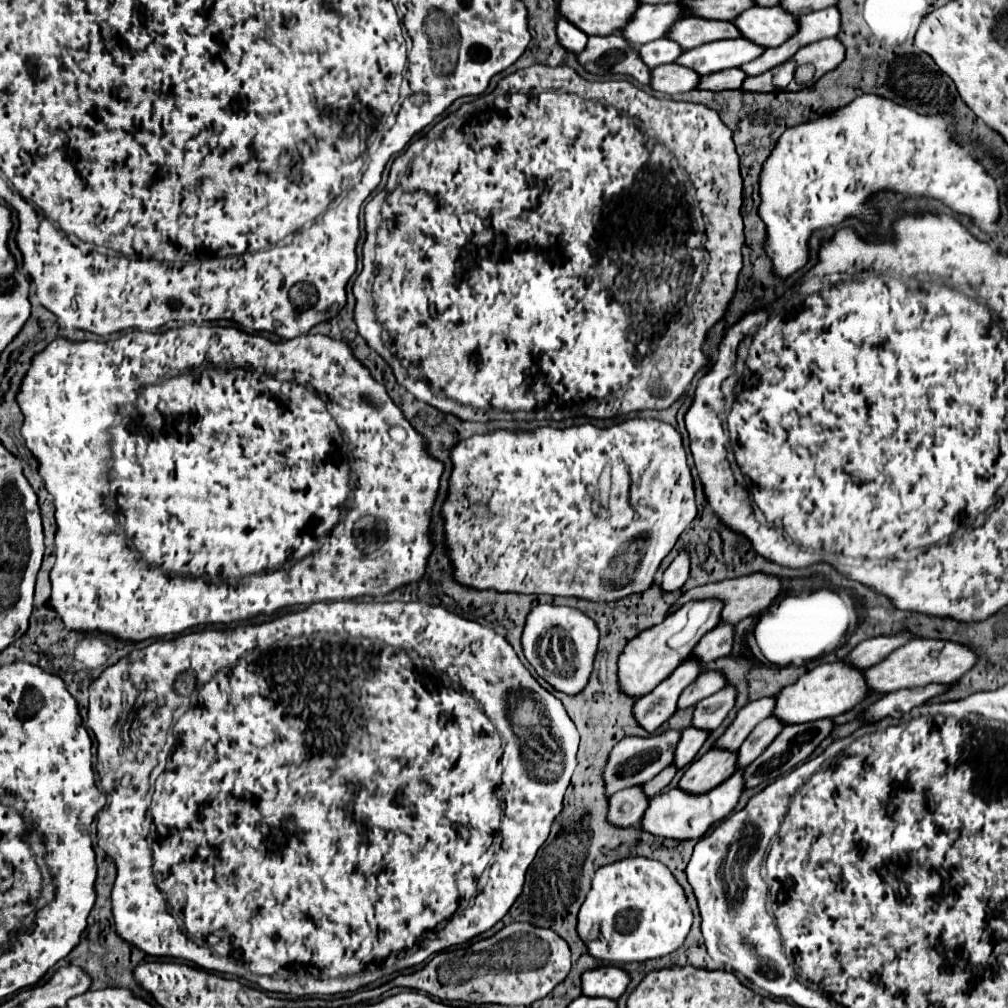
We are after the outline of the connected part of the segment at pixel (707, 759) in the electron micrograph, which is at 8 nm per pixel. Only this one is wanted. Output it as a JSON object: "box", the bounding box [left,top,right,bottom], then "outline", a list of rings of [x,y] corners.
{"box":[679,750,737,796],"outline":[[[709,750],[685,770],[683,778],[679,780],[679,788],[693,796],[711,792],[735,772],[735,756],[737,752]]]}

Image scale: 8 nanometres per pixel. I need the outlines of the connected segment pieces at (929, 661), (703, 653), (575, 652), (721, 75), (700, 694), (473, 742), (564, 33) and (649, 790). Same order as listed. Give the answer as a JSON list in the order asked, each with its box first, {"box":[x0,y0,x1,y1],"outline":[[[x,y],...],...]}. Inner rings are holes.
[{"box":[863,638,975,694],"outline":[[[913,638],[905,646],[895,648],[879,664],[867,668],[863,672],[863,676],[865,676],[867,688],[871,692],[889,694],[893,690],[927,686],[927,684],[933,684],[933,682],[935,684],[953,684],[953,682],[959,680],[959,676],[969,672],[973,668],[973,664],[975,664],[975,654],[965,646],[959,646],[959,644],[947,642],[947,640],[919,640],[919,638]],[[929,652],[937,652],[937,656],[931,656]]]},{"box":[691,624,733,664],"outline":[[[719,624],[715,630],[707,632],[699,644],[691,650],[691,658],[699,660],[699,664],[709,664],[717,658],[723,658],[731,652],[733,646],[733,626],[731,624]]]},{"box":[523,604,599,696],"outline":[[[541,604],[531,610],[523,630],[523,650],[535,672],[549,682],[557,692],[575,696],[583,692],[593,672],[593,660],[597,654],[599,632],[597,624],[583,612],[567,606]]]},{"box":[699,68,745,92],"outline":[[[729,68],[727,72],[713,72],[707,76],[699,78],[699,90],[711,90],[711,92],[721,92],[721,90],[737,90],[739,84],[743,84],[745,76],[739,72],[739,68]]]},{"box":[677,672,725,710],"outline":[[[707,672],[707,674],[699,674],[695,678],[693,684],[689,684],[677,702],[677,710],[685,710],[689,706],[695,706],[697,702],[701,702],[703,698],[719,692],[725,686],[723,676],[719,676],[719,672]]]},{"box":[87,602,579,996],"outline":[[[425,602],[313,604],[311,608],[285,612],[283,616],[263,624],[227,630],[201,630],[175,640],[157,640],[143,650],[133,650],[129,656],[105,670],[105,678],[101,674],[89,688],[91,696],[87,726],[93,730],[99,742],[97,772],[109,798],[107,806],[97,818],[97,838],[99,846],[107,856],[113,858],[117,866],[117,878],[113,886],[113,918],[117,936],[149,956],[181,958],[205,970],[233,974],[237,978],[255,982],[267,992],[293,996],[331,996],[353,992],[383,976],[401,972],[403,968],[419,966],[429,956],[465,944],[493,928],[523,892],[525,872],[539,846],[547,840],[555,818],[563,810],[563,796],[575,770],[575,754],[579,744],[575,724],[567,716],[563,704],[555,700],[553,694],[543,690],[529,674],[511,644],[487,626],[465,620],[443,606],[431,606]],[[145,664],[147,668],[153,664],[157,696],[163,704],[167,704],[167,712],[157,710],[157,746],[153,746],[151,754],[147,754],[139,764],[137,760],[131,762],[125,758],[125,754],[121,754],[123,740],[119,730],[119,714],[123,710],[123,690],[131,678],[131,672],[143,672]],[[189,670],[197,674],[197,700],[175,722],[177,742],[167,760],[165,771],[156,780],[149,816],[145,816],[145,794],[149,790],[147,780],[157,764],[157,752],[161,750],[161,744],[165,744],[163,736],[171,724],[169,712],[175,710],[175,700],[171,698],[175,682]],[[519,692],[525,692],[523,696],[543,706],[543,714],[550,720],[551,734],[556,737],[553,744],[545,744],[543,748],[525,748],[525,742],[519,742],[511,728],[507,704],[509,694]],[[495,734],[499,738],[501,752],[495,752]],[[125,774],[131,776],[127,786],[121,782]],[[285,820],[291,820],[291,824],[283,824]],[[277,836],[283,836],[281,846],[275,844]],[[483,874],[487,882],[479,882]]]},{"box":[555,20,587,54],"outline":[[[557,20],[555,32],[559,46],[563,46],[567,52],[579,54],[587,44],[587,36],[583,36],[583,32],[579,32],[573,24],[567,24],[567,20]]]},{"box":[643,766,675,798],"outline":[[[667,766],[663,772],[659,772],[659,776],[655,776],[653,780],[649,780],[647,784],[643,784],[643,794],[647,796],[647,798],[653,798],[653,796],[657,796],[671,780],[673,780],[673,776],[675,776],[675,766]]]}]

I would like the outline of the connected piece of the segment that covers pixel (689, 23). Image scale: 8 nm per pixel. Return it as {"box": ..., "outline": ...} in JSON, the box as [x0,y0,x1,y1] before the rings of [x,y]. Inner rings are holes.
{"box":[665,18,739,50],"outline":[[[683,18],[677,20],[665,38],[677,42],[683,50],[697,48],[707,42],[723,40],[723,38],[739,38],[739,30],[733,28],[729,20],[699,20],[699,18]]]}

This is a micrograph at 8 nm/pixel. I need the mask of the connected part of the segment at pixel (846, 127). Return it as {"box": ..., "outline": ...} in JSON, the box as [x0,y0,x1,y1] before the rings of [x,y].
{"box":[759,94,999,278],"outline":[[[863,94],[837,112],[785,130],[761,172],[759,214],[767,224],[765,252],[773,262],[773,272],[785,278],[807,264],[807,240],[815,228],[837,226],[849,216],[877,224],[877,210],[867,202],[867,198],[871,192],[879,192],[881,188],[907,192],[909,196],[937,198],[951,210],[971,216],[981,230],[997,232],[999,192],[995,180],[983,172],[979,162],[971,160],[963,146],[955,144],[955,140],[947,136],[945,128],[947,124],[943,124],[943,116],[921,116],[907,106],[899,106],[875,94]]]}

